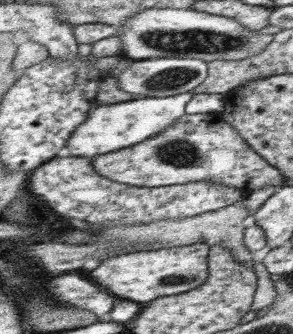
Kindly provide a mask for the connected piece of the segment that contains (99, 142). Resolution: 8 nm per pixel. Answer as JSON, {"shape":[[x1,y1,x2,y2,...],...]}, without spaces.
{"shape":[[187,92,165,98,137,97,127,102,93,106,84,122,73,131,68,140,66,152,74,157,85,157,89,160,94,156,120,151,121,148,131,147,152,138,153,135,160,134,165,127,171,126,180,118,187,101,193,95]]}

